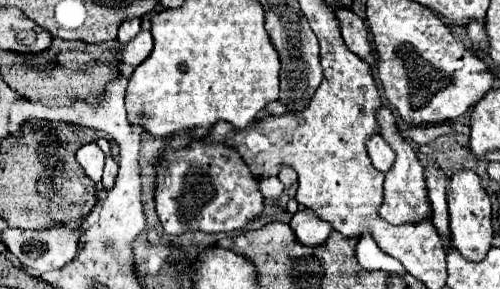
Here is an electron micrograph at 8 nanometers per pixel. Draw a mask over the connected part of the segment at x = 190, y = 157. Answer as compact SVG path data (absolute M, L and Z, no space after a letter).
M196 140L184 150L166 152L166 166L156 168L156 212L170 236L178 236L186 230L230 232L244 228L264 210L264 198L258 192L258 182L236 150L224 148L222 144Z

